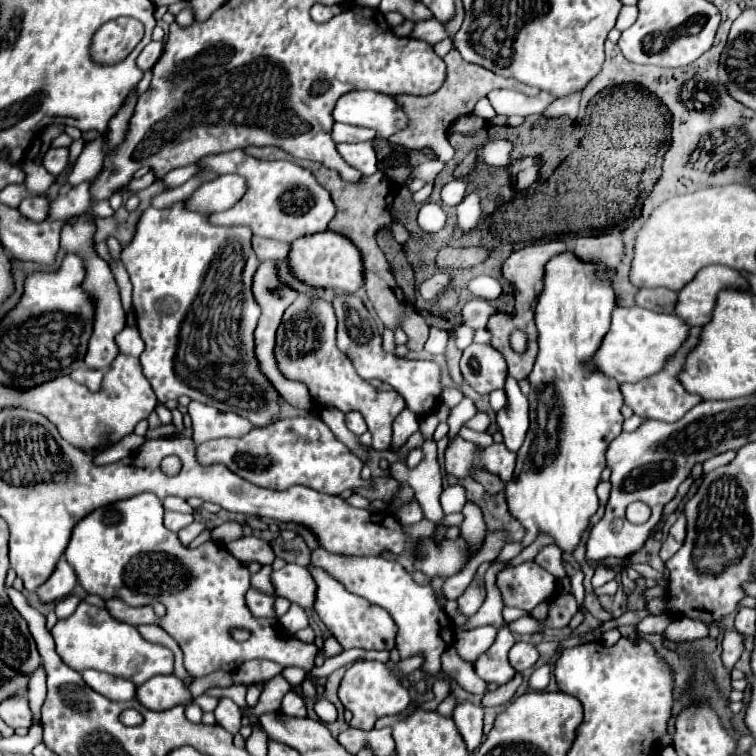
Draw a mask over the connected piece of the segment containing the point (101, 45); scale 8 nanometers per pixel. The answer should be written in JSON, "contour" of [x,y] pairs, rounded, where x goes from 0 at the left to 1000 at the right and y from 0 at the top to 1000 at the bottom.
{"contour":[[[153,24],[140,29],[127,42],[122,56],[122,77],[135,85],[151,85],[164,79],[177,61],[188,53],[190,34],[177,24]]]}

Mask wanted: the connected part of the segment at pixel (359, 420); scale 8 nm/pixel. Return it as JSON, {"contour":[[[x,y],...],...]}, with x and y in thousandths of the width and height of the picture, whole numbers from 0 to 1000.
{"contour":[[[460,545],[460,548],[458,548],[458,563],[460,563],[471,577],[476,577],[476,574],[484,571],[484,558],[481,558],[481,553],[476,550],[476,545]]]}

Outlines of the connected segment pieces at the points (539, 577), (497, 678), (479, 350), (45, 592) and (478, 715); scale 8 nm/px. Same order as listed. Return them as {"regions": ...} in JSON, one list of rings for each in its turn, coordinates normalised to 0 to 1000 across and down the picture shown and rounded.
{"regions":[[[[690,743],[664,754],[656,775],[667,802],[696,810],[704,810],[720,794],[730,794],[738,783],[738,767],[709,743]]],[[[661,831],[653,852],[640,862],[630,876],[627,886],[640,902],[653,902],[653,905],[669,905],[683,886],[675,884],[672,878],[672,862],[680,854],[680,841],[672,836],[672,831]]],[[[622,455],[614,463],[608,489],[614,495],[614,503],[632,521],[648,521],[651,516],[667,513],[667,503],[672,495],[669,479],[661,466],[640,455]]],[[[82,735],[69,757],[69,762],[61,767],[61,772],[56,772],[48,786],[53,788],[56,796],[69,796],[69,794],[82,794],[90,786],[95,786],[101,775],[101,759],[98,751],[87,743],[87,738]]],[[[624,929],[603,931],[603,937],[598,942],[598,950],[622,995],[627,989],[632,989],[638,981],[638,944],[640,944],[640,937],[635,931],[624,931]]]]}

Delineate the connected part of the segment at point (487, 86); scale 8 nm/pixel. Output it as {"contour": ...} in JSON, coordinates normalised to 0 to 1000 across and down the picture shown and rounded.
{"contour":[[[598,63],[593,69],[593,74],[587,74],[587,82],[590,82],[593,93],[590,93],[590,106],[587,106],[587,111],[582,114],[579,122],[574,122],[569,127],[542,127],[542,124],[524,127],[524,132],[529,132],[529,138],[534,138],[534,143],[540,143],[542,167],[534,175],[520,177],[513,184],[519,190],[534,196],[548,196],[548,198],[558,198],[558,196],[566,196],[569,193],[582,212],[593,214],[593,212],[598,212],[601,198],[598,198],[598,193],[590,185],[590,172],[608,153],[624,151],[627,138],[635,130],[640,130],[648,119],[653,119],[653,116],[680,116],[680,119],[688,119],[688,122],[693,122],[698,127],[709,127],[714,122],[712,116],[701,116],[701,114],[688,111],[683,106],[661,103],[653,95],[648,95],[648,93],[632,87],[632,85],[616,82],[603,63]]]}

